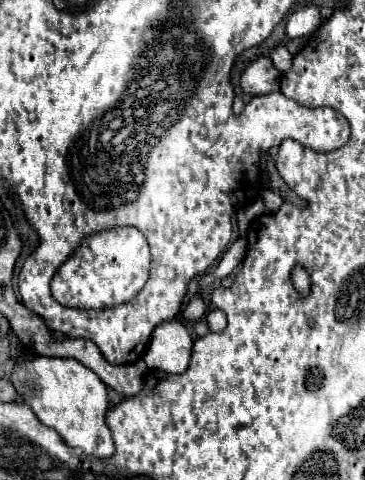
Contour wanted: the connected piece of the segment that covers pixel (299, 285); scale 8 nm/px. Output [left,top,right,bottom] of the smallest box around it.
[292,266,310,296]

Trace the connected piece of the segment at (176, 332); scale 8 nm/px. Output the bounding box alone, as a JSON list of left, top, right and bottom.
[144,320,192,374]

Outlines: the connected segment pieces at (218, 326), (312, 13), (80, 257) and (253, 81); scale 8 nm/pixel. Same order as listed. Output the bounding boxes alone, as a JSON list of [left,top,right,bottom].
[[208,310,226,332],[286,6,320,38],[52,226,150,308],[240,56,282,96]]

